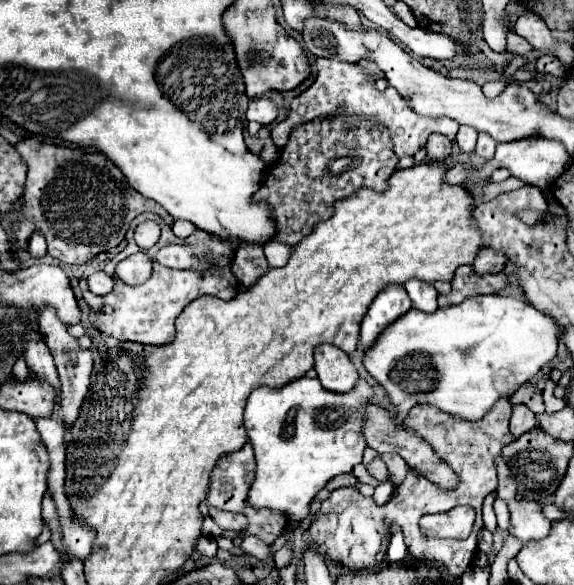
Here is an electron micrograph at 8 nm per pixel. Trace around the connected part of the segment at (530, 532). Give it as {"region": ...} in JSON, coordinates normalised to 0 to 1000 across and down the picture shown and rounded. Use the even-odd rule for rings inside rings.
{"region":[[[904,855],[904,865],[887,868],[890,875],[890,899],[887,913],[904,920],[911,930],[925,923],[943,923],[956,913],[960,892],[946,885],[946,879],[936,872],[932,858],[915,858]]]}

